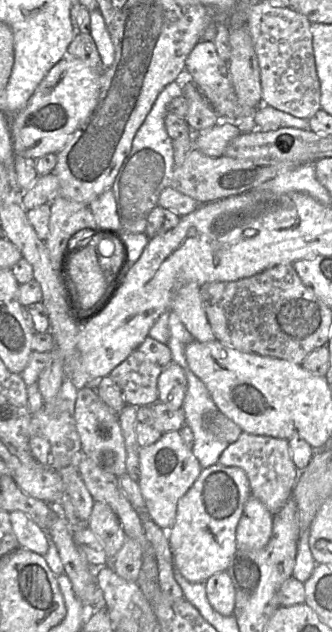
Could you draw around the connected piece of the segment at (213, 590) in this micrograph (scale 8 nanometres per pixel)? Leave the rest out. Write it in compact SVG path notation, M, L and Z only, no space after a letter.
M226 571L218 572L205 581L206 596L211 607L223 616L231 616L235 606L235 590Z

